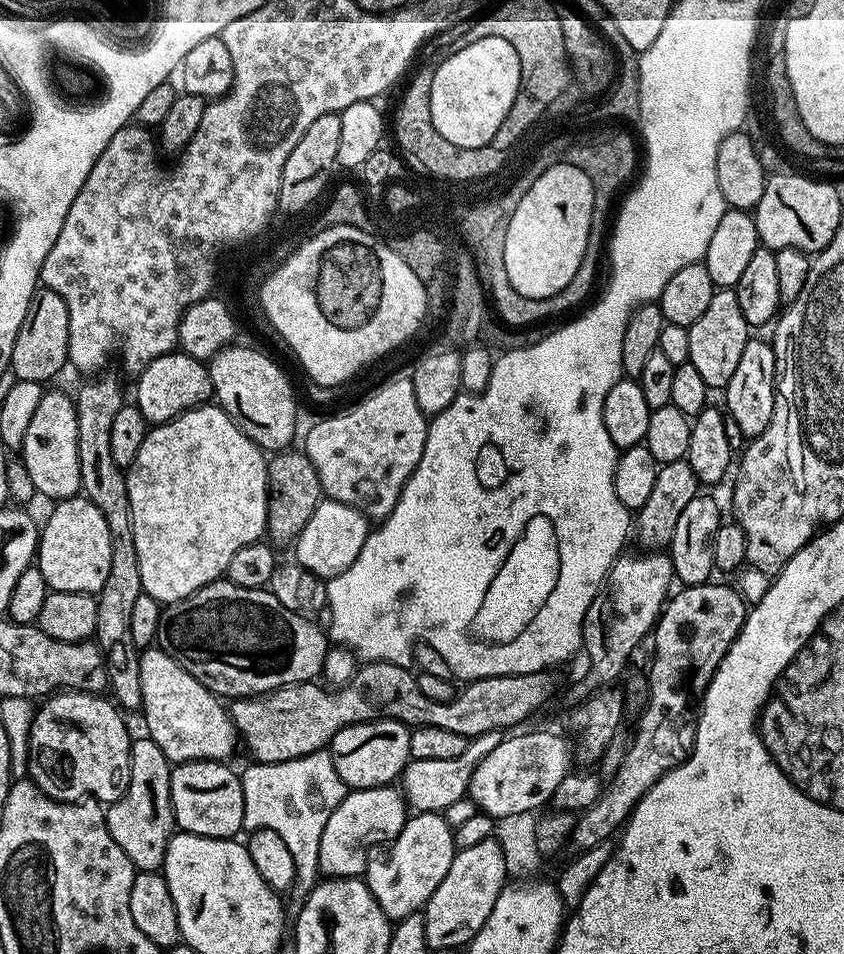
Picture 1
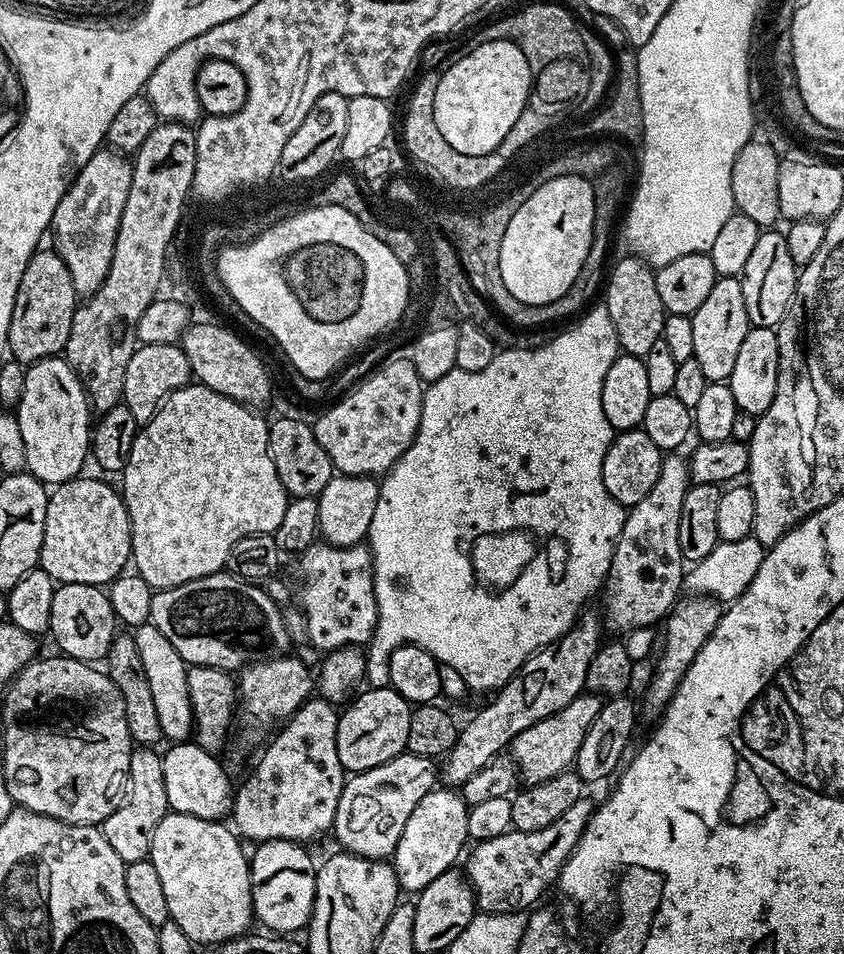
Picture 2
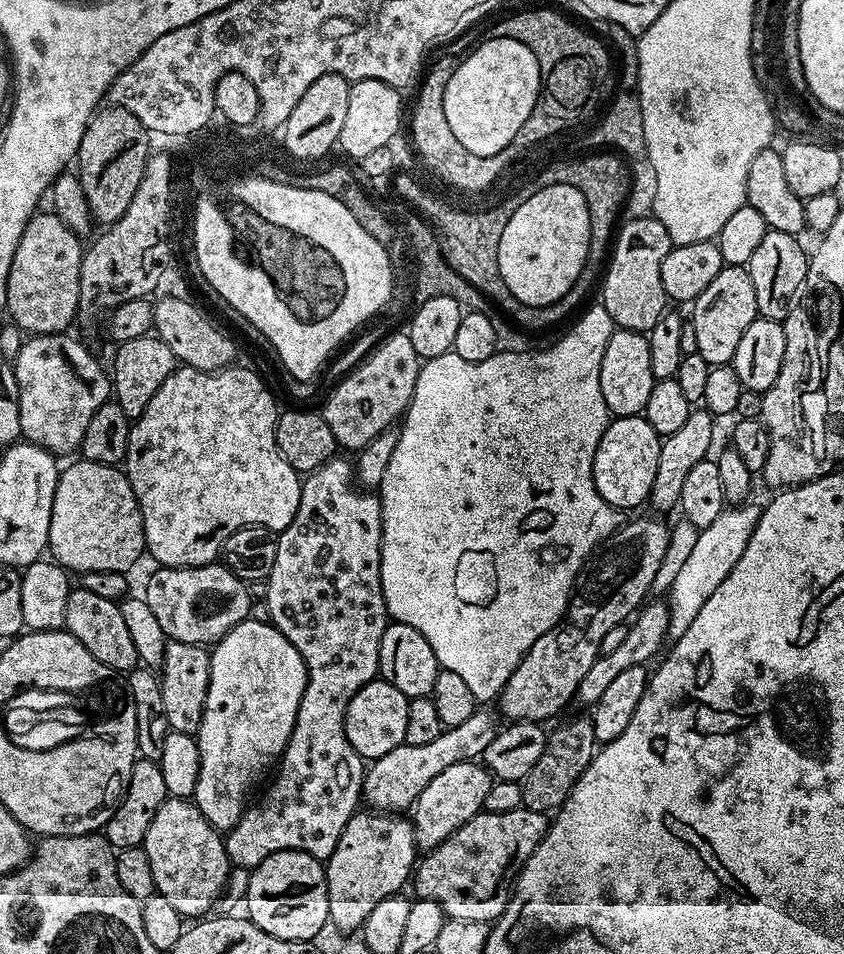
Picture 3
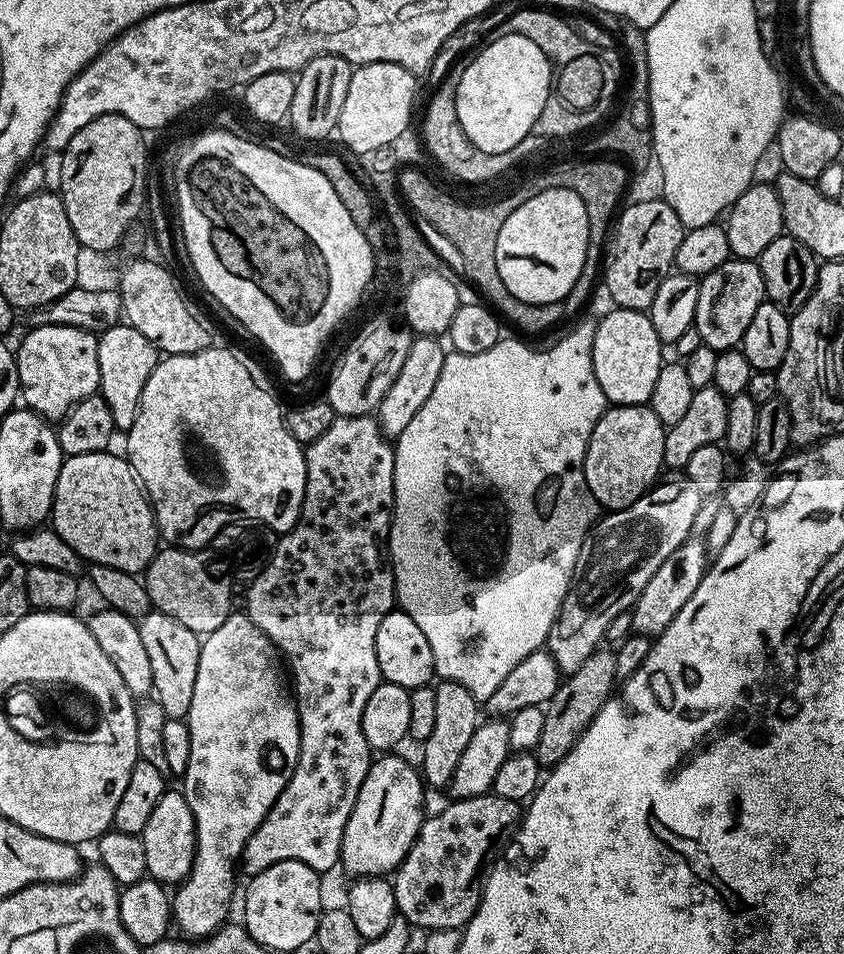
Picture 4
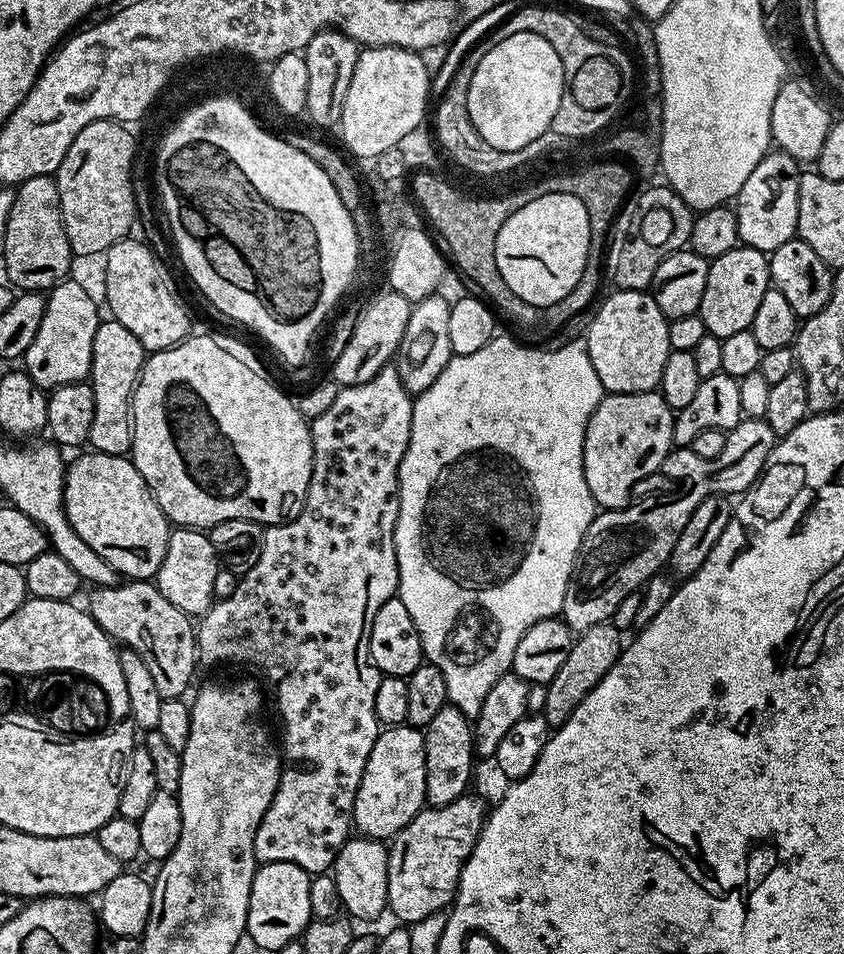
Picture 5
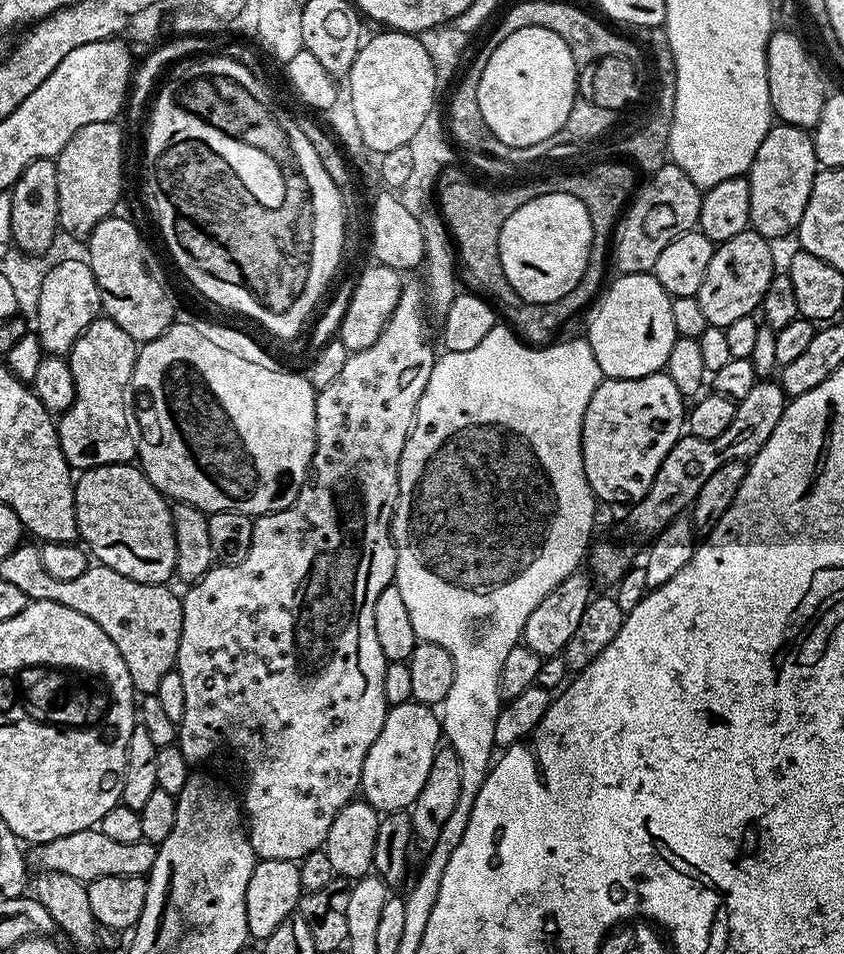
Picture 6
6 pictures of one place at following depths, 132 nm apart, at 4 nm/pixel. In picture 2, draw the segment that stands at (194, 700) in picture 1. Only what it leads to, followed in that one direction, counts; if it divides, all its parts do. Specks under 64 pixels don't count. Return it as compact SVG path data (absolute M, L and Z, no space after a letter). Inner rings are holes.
M150 622L141 624L134 632L138 642L138 654L142 658L142 666L146 670L146 679L150 681L150 691L154 697L154 706L158 709L158 722L162 725L164 740L168 742L184 742L193 735L192 706L186 690L186 674L188 668L184 660L170 646L166 634L158 630Z

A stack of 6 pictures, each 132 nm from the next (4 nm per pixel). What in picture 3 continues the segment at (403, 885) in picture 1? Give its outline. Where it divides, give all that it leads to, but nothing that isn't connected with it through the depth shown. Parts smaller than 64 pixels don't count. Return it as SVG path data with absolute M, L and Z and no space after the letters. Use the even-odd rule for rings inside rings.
M475 760L458 762L454 766L449 766L447 770L442 770L438 778L430 781L430 786L418 794L415 804L410 809L410 819L412 822L412 832L416 835L416 847L420 850L431 850L436 848L458 826L470 822L479 812L484 811L486 794L490 794L490 786L494 782L492 773L483 763Z

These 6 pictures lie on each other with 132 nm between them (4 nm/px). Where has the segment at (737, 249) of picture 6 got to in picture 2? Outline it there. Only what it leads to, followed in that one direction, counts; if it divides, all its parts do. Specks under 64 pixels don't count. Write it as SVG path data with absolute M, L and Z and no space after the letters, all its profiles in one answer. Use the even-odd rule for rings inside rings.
M721 276L714 282L714 290L704 299L702 306L691 316L694 326L694 354L692 359L702 366L702 374L710 382L726 382L731 378L734 370L734 361L738 358L738 350L742 347L743 340L750 327L746 314L746 298L742 298L742 286L739 279L734 276Z

